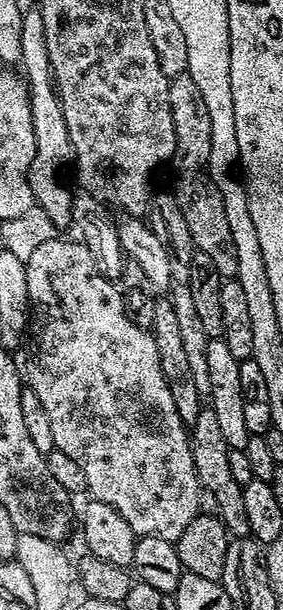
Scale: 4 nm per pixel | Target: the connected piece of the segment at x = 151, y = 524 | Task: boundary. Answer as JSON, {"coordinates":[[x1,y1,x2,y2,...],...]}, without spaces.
{"coordinates":[[58,237,46,241,31,253,31,257,25,262,27,269,27,297,29,298,29,310,31,322,27,328,28,338,33,338,33,356,29,359,29,368,24,368,23,379,28,390,34,391,43,401,43,409,47,409,47,418,51,421,51,433,53,434,53,446,56,450,67,453,79,469,83,469,85,486,92,498,111,505,119,513,123,513,123,521,131,525,133,532,138,537,150,535,151,537,163,537,163,541,176,543,179,537,183,537,183,529,191,525,191,521,199,514,199,493,202,488,197,481,195,465,189,448,190,432,184,421,176,412,174,398,164,380,163,370,160,369,159,350,152,334,146,328,135,325,131,317,125,312,125,301,118,284,114,280,103,277,99,269,95,269,95,257,85,248,84,243]]}

